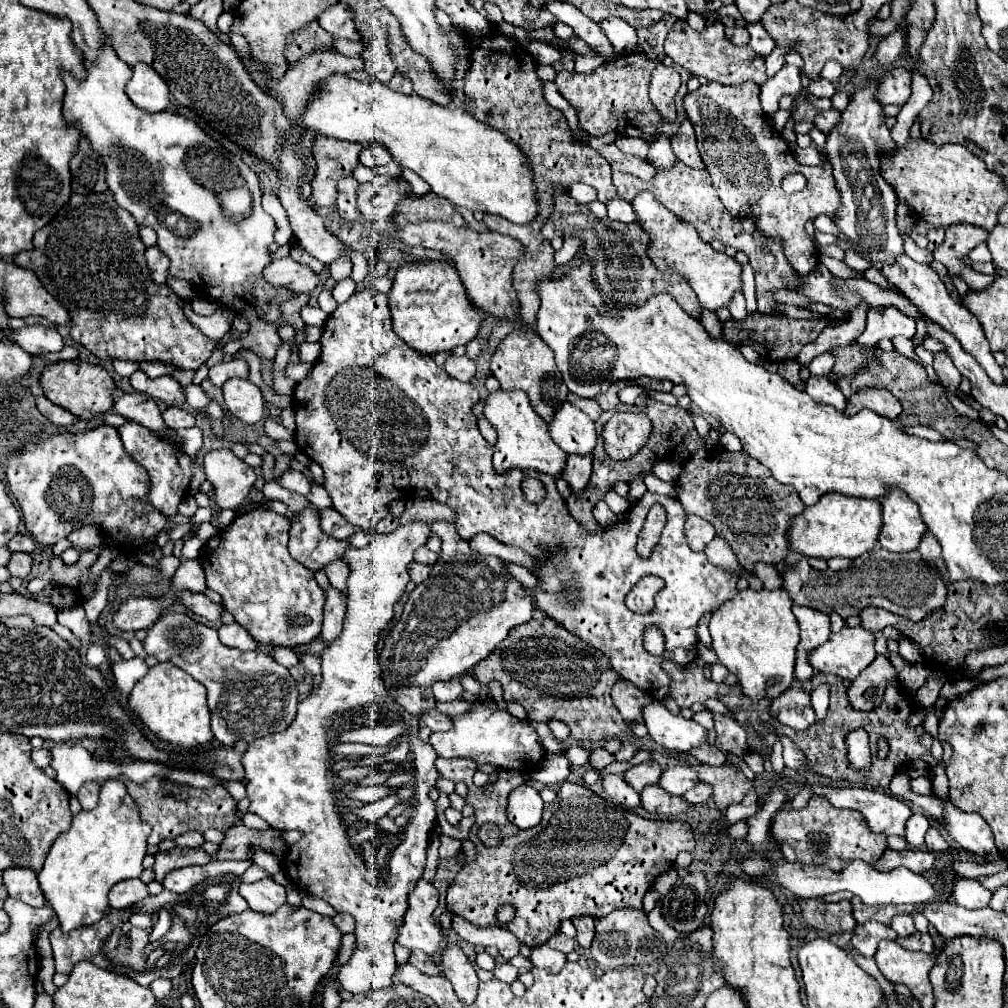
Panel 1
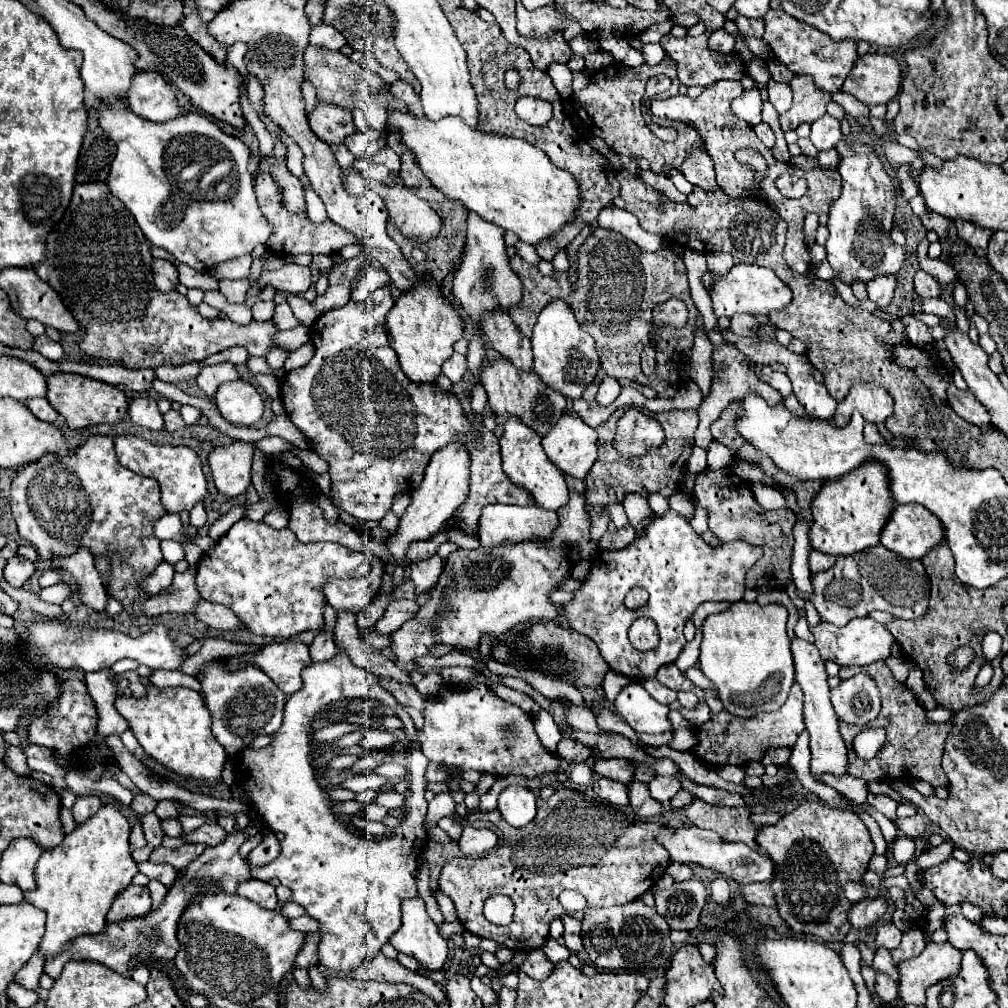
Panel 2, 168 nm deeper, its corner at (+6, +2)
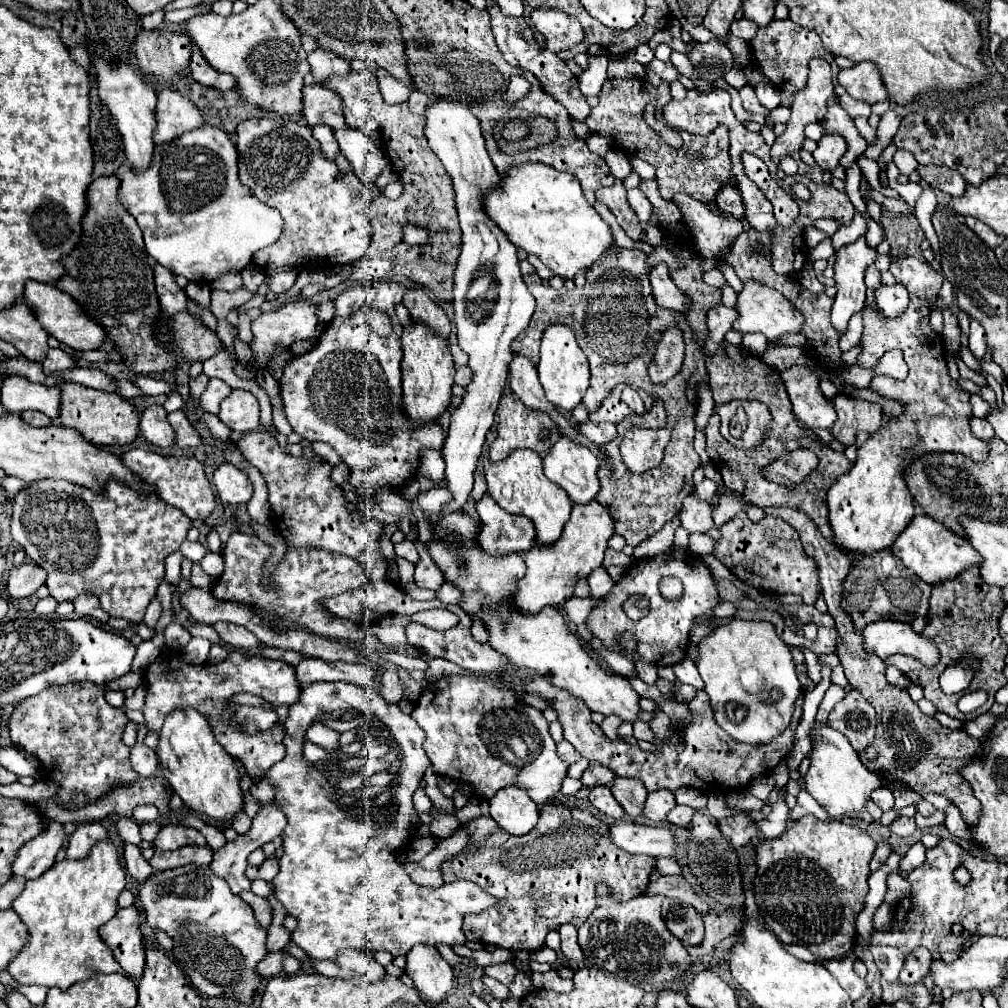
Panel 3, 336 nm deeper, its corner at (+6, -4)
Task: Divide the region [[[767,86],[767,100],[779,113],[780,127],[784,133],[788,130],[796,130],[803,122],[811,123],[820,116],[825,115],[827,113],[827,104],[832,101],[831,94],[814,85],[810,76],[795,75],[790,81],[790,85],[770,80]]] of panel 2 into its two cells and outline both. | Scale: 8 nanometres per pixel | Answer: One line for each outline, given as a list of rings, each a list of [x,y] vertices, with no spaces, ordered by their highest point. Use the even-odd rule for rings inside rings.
[[[795,75],[790,81],[792,104],[788,111],[779,114],[782,131],[796,130],[803,122],[811,123],[827,113],[827,104],[832,101],[829,92],[814,85],[810,76]]]
[[[770,80],[767,83],[768,101],[779,114],[788,111],[792,104],[792,89],[789,84],[782,84],[781,82],[774,82]]]

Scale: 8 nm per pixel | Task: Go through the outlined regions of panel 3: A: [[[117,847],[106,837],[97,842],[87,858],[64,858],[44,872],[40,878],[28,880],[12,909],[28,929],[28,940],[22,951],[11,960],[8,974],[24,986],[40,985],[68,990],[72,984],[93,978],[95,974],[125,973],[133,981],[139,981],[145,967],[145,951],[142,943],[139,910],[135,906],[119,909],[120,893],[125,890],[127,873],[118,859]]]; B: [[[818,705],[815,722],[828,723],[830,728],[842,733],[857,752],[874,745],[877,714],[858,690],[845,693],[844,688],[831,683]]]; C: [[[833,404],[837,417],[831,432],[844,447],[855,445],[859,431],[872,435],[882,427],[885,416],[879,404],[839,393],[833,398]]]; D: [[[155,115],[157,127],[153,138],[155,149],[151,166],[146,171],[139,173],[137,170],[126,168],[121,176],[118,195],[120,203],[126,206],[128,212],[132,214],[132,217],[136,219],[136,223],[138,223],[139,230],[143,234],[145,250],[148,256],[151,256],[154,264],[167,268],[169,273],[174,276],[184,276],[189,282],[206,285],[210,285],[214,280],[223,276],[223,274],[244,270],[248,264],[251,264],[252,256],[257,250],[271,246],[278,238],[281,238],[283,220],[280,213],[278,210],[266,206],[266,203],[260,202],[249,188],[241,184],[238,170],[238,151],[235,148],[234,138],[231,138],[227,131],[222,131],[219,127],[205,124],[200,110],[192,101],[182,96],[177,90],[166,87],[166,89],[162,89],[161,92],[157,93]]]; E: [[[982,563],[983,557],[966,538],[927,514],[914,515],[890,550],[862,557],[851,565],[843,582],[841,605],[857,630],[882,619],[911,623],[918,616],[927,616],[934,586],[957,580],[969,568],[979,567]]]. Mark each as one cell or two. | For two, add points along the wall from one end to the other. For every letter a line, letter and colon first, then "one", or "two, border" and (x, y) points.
A: two, border (118, 908), (114, 915), (98, 930), (98, 935), (111, 951), (122, 971)
B: two, border (845, 693), (829, 712), (827, 722)
C: one
D: two, border (204, 124), (190, 131), (185, 131), (166, 143), (155, 145)
E: two, border (890, 549), (908, 568), (932, 587)

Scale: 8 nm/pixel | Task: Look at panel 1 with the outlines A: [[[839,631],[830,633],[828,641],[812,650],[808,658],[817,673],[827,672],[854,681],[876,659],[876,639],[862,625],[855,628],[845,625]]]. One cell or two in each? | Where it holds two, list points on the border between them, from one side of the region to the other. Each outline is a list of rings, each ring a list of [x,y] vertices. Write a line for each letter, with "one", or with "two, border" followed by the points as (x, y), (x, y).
A: one

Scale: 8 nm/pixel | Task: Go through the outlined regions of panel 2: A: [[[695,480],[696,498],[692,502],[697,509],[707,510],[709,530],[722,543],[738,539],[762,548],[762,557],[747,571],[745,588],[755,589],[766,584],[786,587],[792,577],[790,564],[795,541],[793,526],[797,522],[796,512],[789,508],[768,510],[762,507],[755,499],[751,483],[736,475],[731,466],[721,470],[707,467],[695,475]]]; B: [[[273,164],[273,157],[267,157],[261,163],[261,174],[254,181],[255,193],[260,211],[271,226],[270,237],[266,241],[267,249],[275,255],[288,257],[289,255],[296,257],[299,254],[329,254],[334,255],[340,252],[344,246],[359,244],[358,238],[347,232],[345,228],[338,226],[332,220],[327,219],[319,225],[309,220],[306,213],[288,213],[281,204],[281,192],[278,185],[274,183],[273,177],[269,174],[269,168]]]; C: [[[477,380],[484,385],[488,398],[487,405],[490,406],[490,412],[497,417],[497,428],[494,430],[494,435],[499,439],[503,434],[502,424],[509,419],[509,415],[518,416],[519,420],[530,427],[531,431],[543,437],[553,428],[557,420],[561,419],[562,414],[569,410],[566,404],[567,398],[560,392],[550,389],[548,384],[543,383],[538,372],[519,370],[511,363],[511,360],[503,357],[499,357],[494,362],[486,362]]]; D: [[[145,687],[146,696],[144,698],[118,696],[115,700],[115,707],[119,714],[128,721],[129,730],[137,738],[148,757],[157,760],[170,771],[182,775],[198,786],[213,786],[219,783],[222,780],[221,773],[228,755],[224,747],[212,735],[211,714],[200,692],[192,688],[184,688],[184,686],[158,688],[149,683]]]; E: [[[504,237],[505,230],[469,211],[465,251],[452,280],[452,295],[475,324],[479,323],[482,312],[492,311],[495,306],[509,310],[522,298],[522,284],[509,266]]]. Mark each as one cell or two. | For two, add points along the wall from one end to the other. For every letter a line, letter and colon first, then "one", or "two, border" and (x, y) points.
A: one
B: one
C: one
D: one
E: one

